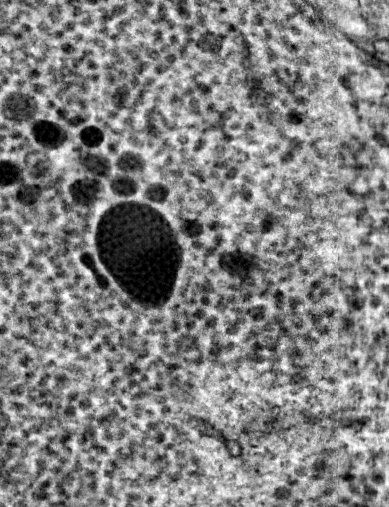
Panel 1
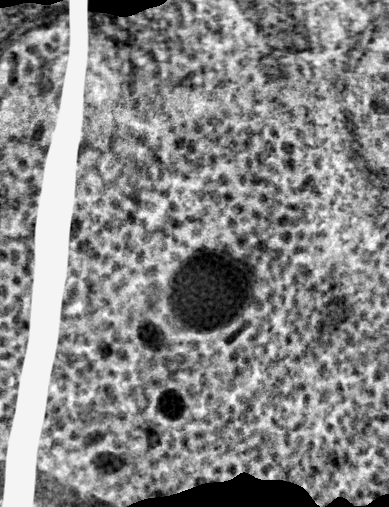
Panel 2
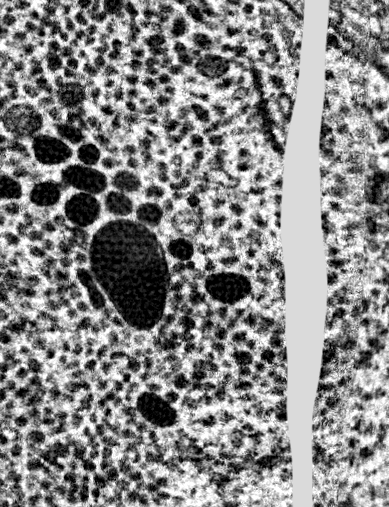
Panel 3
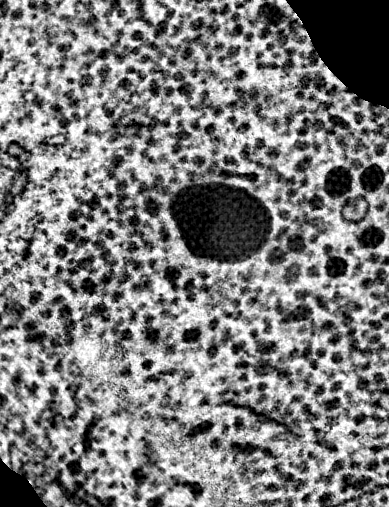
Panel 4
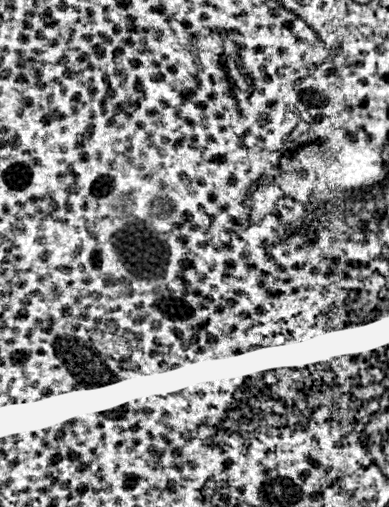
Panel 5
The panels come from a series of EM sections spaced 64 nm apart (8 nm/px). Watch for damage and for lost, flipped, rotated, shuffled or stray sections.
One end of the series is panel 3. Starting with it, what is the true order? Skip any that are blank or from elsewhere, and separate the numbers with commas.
3, 1, 4, 2, 5

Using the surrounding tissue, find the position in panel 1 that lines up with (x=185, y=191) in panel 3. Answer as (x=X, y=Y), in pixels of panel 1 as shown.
(x=193, y=168)

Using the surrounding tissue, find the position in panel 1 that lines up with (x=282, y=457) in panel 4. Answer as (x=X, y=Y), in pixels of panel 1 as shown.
(x=265, y=42)

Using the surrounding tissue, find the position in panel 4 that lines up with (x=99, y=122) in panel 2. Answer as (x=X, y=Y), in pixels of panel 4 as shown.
(x=161, y=411)

